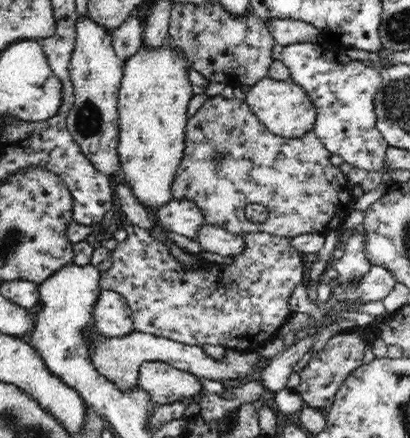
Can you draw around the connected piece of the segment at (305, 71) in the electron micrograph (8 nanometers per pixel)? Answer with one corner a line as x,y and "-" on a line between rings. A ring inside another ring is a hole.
308,42
285,46
280,59
290,69
291,81
307,92
316,107
312,130
332,155
341,155
345,163
353,167
373,171
385,169
390,145
376,128
374,112
374,95
383,85
381,72
345,54
337,54
333,49

